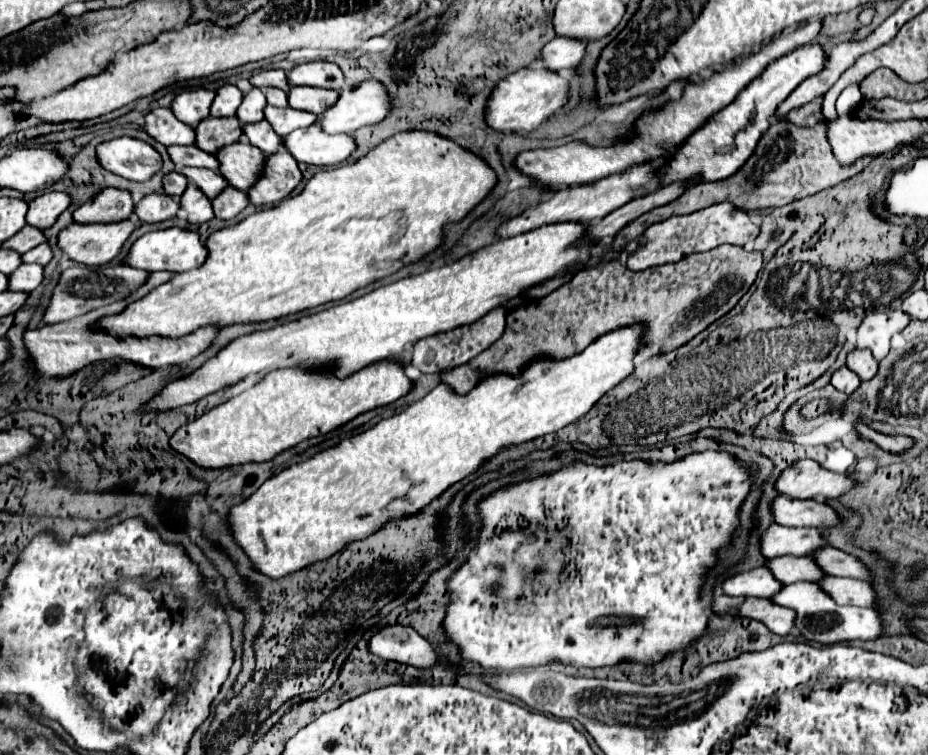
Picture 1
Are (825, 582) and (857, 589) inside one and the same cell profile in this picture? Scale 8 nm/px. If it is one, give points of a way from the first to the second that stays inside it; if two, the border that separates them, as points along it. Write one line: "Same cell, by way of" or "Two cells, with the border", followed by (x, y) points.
Same cell, by way of (841, 586)

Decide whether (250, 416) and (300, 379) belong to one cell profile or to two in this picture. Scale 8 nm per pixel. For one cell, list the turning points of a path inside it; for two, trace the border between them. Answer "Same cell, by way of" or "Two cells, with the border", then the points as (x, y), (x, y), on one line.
Same cell, by way of (248, 404)

